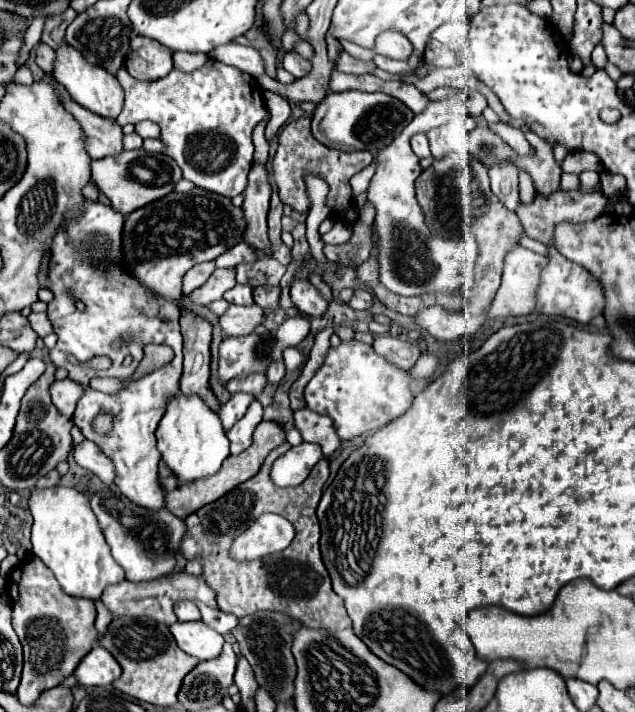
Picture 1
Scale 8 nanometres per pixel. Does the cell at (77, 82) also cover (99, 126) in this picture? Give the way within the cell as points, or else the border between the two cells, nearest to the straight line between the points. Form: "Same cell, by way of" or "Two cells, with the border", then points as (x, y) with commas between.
Two cells, with the border (51, 76), (54, 76), (66, 88), (66, 91), (73, 97), (73, 100), (76, 100), (82, 107), (102, 117), (116, 119)

